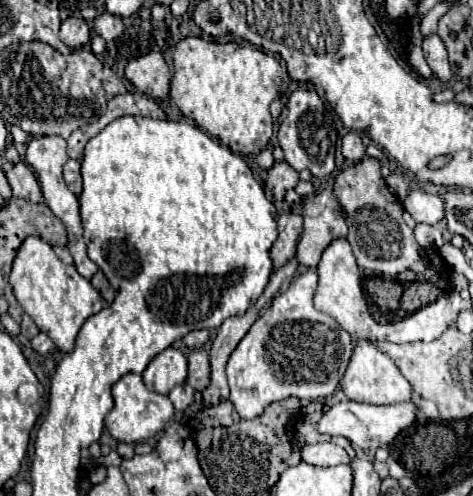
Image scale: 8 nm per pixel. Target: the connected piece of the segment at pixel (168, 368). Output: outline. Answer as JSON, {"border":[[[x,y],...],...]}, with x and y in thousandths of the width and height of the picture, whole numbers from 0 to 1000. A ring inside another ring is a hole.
{"border":[[[353,702],[332,714],[302,750],[302,770],[315,786],[357,794],[366,778],[395,762],[395,722],[374,702]]]}

